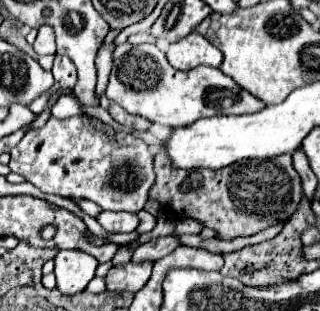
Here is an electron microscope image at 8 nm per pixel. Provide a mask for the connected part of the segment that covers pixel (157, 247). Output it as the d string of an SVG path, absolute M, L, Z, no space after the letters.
M164 236L164 238L158 238L158 240L150 240L150 242L146 242L146 244L142 244L134 250L132 262L136 262L136 264L154 262L154 260L170 254L176 246L178 246L176 236Z

